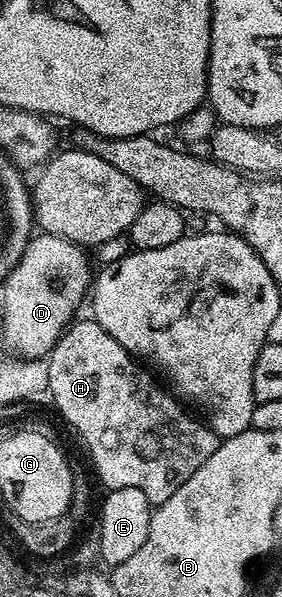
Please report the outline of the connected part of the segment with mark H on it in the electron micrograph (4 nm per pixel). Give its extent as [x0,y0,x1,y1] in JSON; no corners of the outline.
[47,318,220,505]

